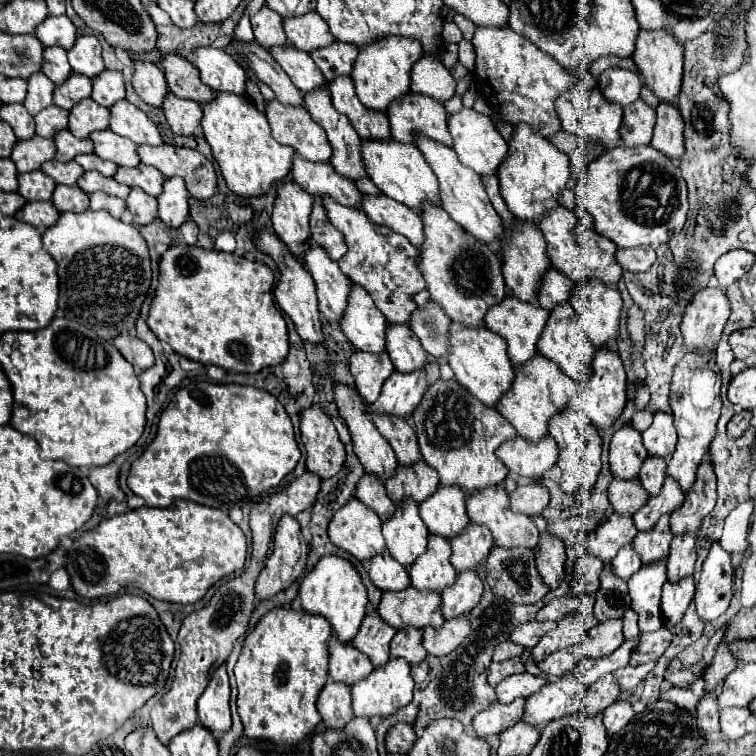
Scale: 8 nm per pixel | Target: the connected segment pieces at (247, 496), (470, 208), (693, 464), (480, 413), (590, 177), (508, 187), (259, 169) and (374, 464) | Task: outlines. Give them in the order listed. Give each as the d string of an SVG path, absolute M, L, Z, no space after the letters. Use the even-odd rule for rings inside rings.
M196 382L180 388L160 414L156 438L146 452L132 462L126 484L148 506L166 508L174 498L184 498L228 512L234 506L252 504L252 498L260 498L278 486L282 478L294 470L298 460L300 450L294 438L294 426L284 406L272 394L242 384Z
M414 132L414 144L422 152L422 156L426 158L426 162L430 164L430 168L434 170L434 174L438 178L440 202L442 202L442 208L450 214L450 218L454 222L458 222L464 230L468 230L472 236L476 236L480 242L484 242L484 244L496 242L504 230L502 218L496 214L492 202L488 200L488 194L484 190L480 176L474 170L470 170L468 166L464 166L458 160L458 156L454 154L454 148L450 148L450 146L438 144L432 138L426 138L418 132Z
M688 352L674 368L670 384L670 408L674 414L674 426L678 430L676 450L668 462L668 474L682 486L684 492L690 490L696 478L696 468L702 462L710 442L716 434L716 424L720 418L720 382L716 368L716 354L696 354Z
M436 380L426 388L418 410L412 414L412 424L418 436L422 458L440 474L440 484L456 484L468 496L472 490L494 486L508 474L506 466L498 460L494 450L516 436L516 430L498 414L482 406L464 386L456 380ZM480 418L486 418L486 426Z
M616 146L612 150L606 150L602 156L590 162L582 180L573 187L573 192L576 204L573 212L576 218L578 202L578 206L594 220L594 230L600 236L606 236L608 240L612 240L620 248L634 248L642 244L658 246L662 242L668 242L670 236L678 234L686 222L688 192L686 192L686 182L680 174L680 168L662 152L654 150L652 146L636 146L634 150L630 150L628 146Z
M514 126L514 134L508 142L508 158L496 170L500 182L500 194L508 210L520 220L538 222L550 208L558 206L558 192L566 188L570 180L570 162L568 156L556 148L546 136L538 134L532 126Z
M214 92L212 102L202 106L202 132L206 142L210 144L212 156L218 162L222 176L232 192L238 196L262 196L268 188L290 172L292 154L290 146L278 144L272 134L266 116L254 108L254 104L238 94L222 94Z
M338 380L332 384L332 390L334 390L334 402L338 406L338 414L346 422L346 426L350 430L352 444L354 444L354 454L360 458L360 462L362 462L366 472L372 472L372 474L380 476L382 480L388 480L394 474L394 470L396 470L398 460L396 460L396 456L392 452L392 446L382 438L382 434L378 432L378 428L370 420L366 400L362 400L354 388L350 388L348 384L338 382Z

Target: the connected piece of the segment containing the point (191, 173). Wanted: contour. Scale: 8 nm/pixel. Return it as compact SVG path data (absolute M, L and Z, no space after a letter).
M166 142L160 146L138 146L136 150L142 164L156 166L166 178L180 176L192 198L208 200L216 192L214 166L200 152Z

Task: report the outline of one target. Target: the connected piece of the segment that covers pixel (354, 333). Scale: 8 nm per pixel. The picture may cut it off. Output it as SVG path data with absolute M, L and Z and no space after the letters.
M352 284L346 314L340 324L344 336L358 350L380 354L386 350L386 324L384 314L374 306L368 292L362 290L362 286Z

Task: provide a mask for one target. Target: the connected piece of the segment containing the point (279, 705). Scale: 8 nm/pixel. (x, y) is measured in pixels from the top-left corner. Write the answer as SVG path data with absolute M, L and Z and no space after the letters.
M274 608L264 614L246 636L234 674L238 682L238 712L248 738L266 738L276 744L302 742L316 730L320 714L316 700L328 680L330 624L304 610Z

